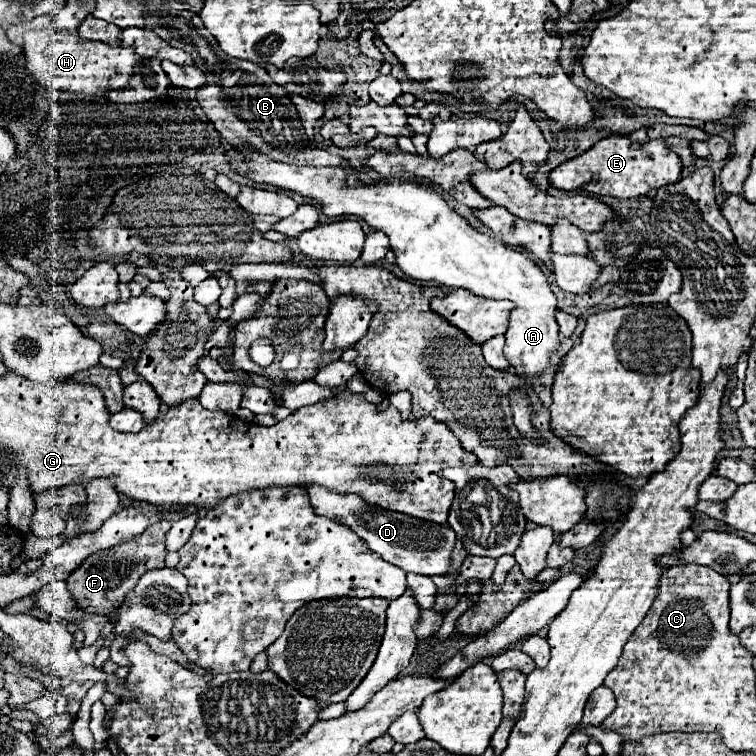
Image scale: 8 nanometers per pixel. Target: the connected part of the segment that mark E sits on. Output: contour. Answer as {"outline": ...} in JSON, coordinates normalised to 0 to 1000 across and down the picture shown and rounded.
{"outline":[[[803,180],[782,193],[776,201],[739,217],[726,233],[726,243],[739,251],[771,251],[782,257],[803,257],[813,262],[840,262],[853,259],[858,251],[869,251],[880,243],[893,243],[901,238],[903,217],[893,201],[888,201],[880,188],[858,185],[853,190],[835,188],[829,180]]]}

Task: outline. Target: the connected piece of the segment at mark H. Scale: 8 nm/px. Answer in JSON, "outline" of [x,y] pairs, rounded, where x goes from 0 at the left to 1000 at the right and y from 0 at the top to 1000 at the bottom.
{"outline":[[[73,34],[62,40],[38,40],[30,48],[30,69],[38,98],[65,119],[94,119],[115,127],[134,127],[149,116],[165,116],[181,71],[173,61],[147,61],[126,53],[112,53],[102,42],[78,40]]]}

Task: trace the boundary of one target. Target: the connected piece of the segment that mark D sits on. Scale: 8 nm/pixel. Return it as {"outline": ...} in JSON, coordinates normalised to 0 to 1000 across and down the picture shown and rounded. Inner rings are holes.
{"outline":[[[406,643],[403,648],[406,648],[406,653],[411,659],[411,667],[414,667],[419,680],[446,685],[448,690],[456,690],[507,741],[533,751],[536,757],[549,757],[549,759],[560,759],[560,762],[581,762],[581,759],[594,757],[597,730],[602,725],[604,706],[591,693],[583,696],[583,693],[575,693],[575,690],[552,688],[546,683],[536,683],[536,680],[517,677],[517,675],[509,675],[509,672],[501,672],[501,669],[491,669],[470,653],[451,656],[451,653],[435,651],[425,643]]]}

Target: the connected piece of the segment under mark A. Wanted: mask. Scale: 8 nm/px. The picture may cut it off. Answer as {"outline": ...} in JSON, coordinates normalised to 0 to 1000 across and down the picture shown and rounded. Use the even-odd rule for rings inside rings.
{"outline":[[[345,204],[308,209],[308,222],[337,241],[353,241],[374,251],[388,251],[414,262],[425,270],[427,283],[435,288],[454,283],[480,288],[491,302],[515,312],[528,354],[549,370],[575,373],[578,378],[597,384],[615,381],[640,394],[679,397],[681,407],[673,415],[673,437],[668,442],[671,455],[665,468],[681,489],[689,487],[687,497],[700,508],[713,503],[716,492],[726,487],[729,468],[742,460],[739,431],[734,426],[737,394],[729,386],[716,354],[692,333],[626,304],[591,272],[586,259],[581,259],[575,251],[530,238],[462,249],[456,243],[456,228],[448,220],[385,220]]]}

